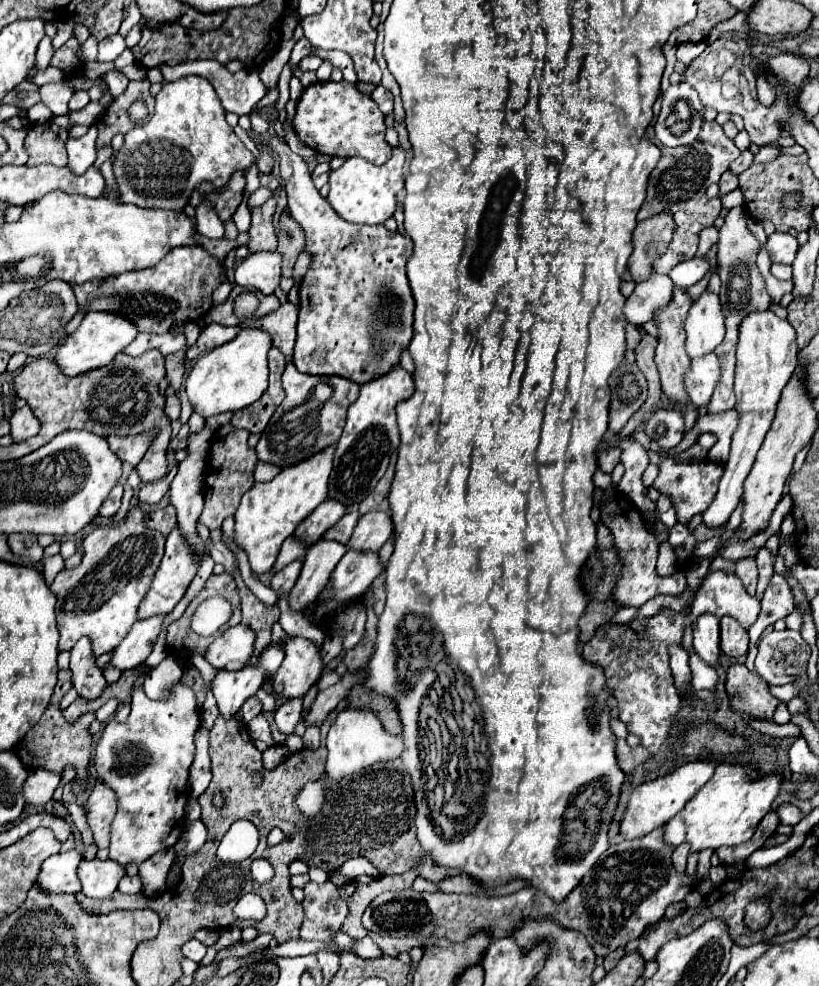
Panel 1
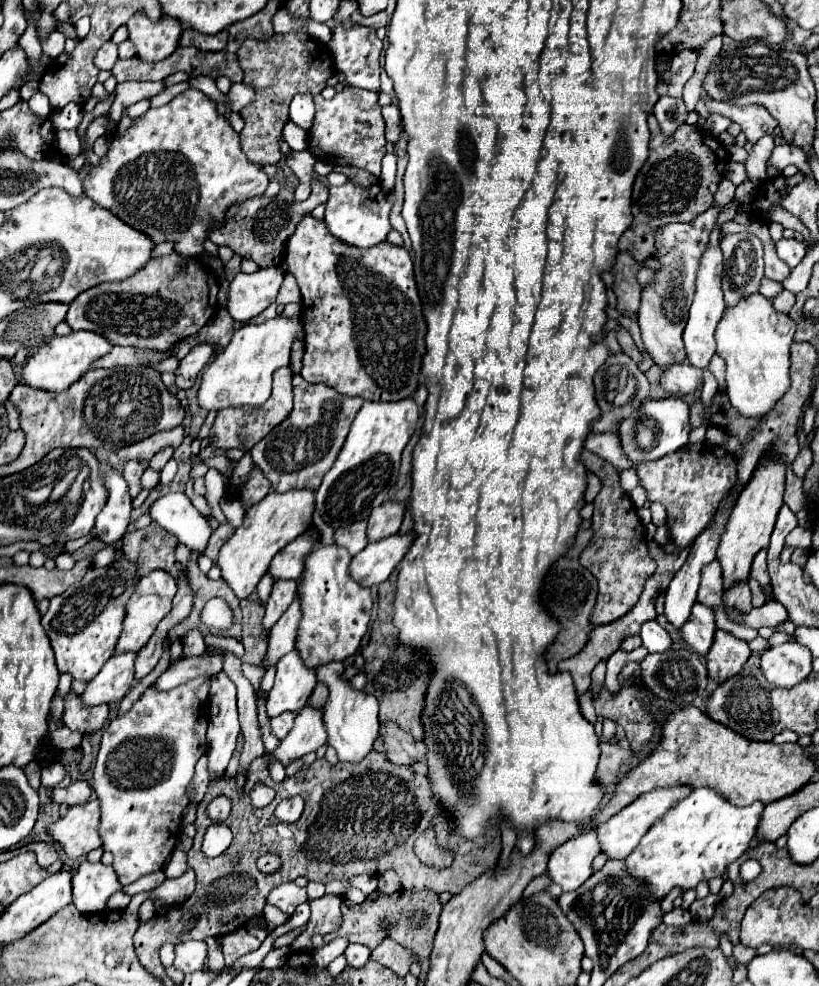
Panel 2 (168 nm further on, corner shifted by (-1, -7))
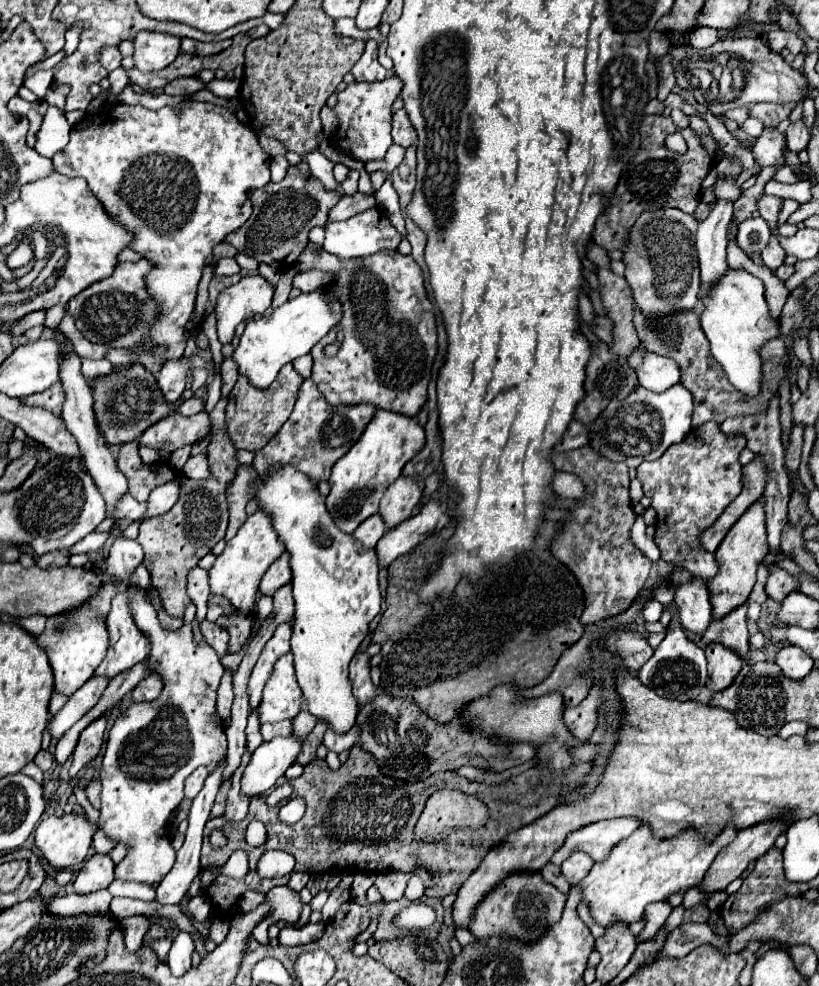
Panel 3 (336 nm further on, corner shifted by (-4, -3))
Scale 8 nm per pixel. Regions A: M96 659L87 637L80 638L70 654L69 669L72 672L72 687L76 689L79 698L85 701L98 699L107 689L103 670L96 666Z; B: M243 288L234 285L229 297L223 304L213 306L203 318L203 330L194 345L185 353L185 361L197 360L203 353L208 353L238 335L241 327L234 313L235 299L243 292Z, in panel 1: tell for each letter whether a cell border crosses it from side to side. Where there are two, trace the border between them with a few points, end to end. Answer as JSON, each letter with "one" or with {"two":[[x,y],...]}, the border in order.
{"A":"one","B":{"two":[[237,325],[227,326],[211,322],[204,327]]}}

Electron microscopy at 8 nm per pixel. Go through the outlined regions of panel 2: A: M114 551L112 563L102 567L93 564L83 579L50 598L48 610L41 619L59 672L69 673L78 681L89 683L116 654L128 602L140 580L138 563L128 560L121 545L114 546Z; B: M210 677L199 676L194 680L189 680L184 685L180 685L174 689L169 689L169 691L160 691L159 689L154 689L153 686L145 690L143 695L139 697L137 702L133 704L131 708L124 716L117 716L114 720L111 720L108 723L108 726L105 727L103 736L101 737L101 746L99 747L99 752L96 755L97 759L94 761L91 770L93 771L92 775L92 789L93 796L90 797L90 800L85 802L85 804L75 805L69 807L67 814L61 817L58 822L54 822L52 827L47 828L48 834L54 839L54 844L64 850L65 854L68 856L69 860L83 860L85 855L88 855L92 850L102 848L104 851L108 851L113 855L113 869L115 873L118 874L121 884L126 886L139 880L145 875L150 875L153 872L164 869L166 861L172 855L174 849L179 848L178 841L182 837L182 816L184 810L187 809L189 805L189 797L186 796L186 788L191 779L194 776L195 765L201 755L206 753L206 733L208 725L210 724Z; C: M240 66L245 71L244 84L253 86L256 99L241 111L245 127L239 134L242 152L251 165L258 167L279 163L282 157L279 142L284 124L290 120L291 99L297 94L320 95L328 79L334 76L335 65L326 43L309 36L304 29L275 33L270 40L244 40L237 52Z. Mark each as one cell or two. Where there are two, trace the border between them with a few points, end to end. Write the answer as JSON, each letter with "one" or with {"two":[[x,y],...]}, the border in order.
{"A":"one","B":{"two":[[93,796],[99,800],[100,819],[97,828],[102,847]]},"C":"one"}

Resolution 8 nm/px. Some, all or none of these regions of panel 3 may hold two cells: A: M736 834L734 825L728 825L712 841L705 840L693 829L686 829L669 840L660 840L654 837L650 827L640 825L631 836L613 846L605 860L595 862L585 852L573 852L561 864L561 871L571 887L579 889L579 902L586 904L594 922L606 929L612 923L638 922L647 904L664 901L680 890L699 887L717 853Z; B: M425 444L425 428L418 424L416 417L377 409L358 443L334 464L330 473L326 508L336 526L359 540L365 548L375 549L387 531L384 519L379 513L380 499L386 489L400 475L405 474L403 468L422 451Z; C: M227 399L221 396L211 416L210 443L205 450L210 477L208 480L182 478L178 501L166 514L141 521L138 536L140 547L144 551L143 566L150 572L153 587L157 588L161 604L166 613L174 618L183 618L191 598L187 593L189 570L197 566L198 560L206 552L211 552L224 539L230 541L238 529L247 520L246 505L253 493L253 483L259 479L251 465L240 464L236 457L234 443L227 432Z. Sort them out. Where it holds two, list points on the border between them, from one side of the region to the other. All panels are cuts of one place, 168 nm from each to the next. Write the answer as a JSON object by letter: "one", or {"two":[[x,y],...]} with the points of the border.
{"A":{"two":[[595,862],[588,873],[571,885]]},"B":{"two":[[378,513],[373,513],[367,517],[352,534]]},"C":{"two":[[241,465],[236,470],[234,479],[226,489],[228,523],[223,538]]}}

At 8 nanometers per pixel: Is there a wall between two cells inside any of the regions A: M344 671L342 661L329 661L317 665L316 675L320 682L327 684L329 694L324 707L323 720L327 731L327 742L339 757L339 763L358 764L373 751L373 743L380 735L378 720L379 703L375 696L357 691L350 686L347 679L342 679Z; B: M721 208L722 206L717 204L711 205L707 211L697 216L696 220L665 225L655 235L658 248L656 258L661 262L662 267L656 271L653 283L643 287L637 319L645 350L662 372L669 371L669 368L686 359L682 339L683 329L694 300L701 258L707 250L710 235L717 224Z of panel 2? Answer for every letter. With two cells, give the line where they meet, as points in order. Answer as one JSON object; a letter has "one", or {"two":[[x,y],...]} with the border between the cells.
{"A":"one","B":"one"}

